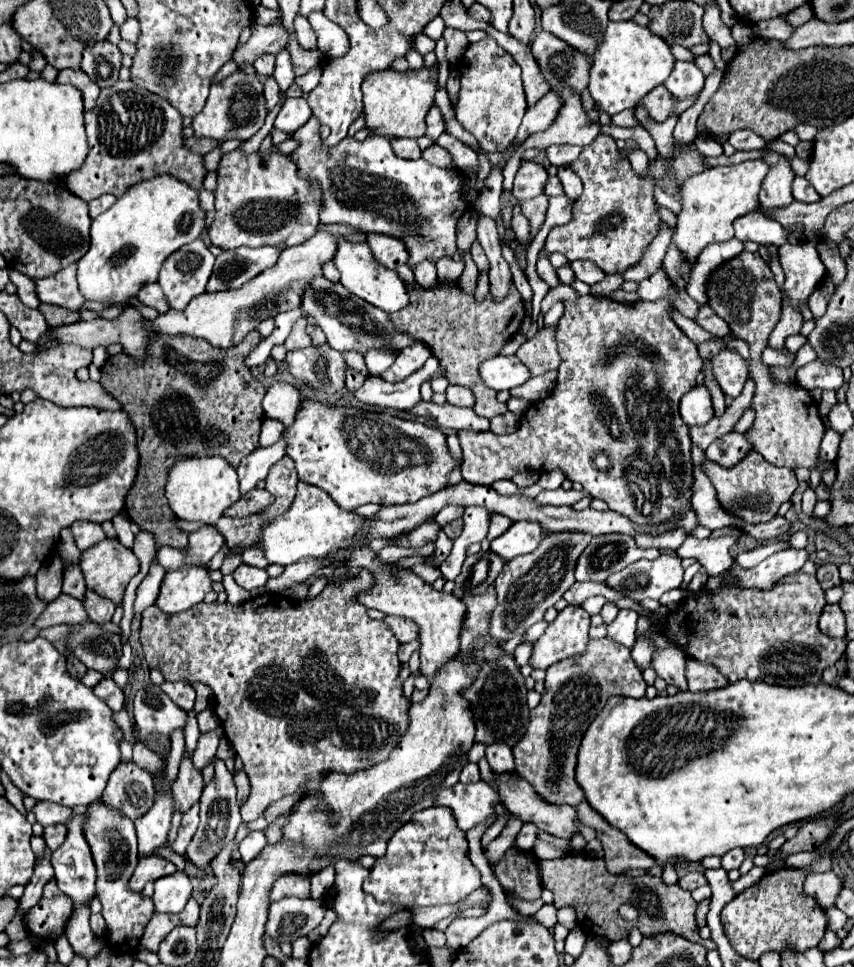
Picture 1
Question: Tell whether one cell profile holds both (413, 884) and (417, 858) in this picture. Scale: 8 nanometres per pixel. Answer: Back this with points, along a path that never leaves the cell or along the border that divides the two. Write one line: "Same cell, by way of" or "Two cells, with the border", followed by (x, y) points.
Same cell, by way of (409, 874)

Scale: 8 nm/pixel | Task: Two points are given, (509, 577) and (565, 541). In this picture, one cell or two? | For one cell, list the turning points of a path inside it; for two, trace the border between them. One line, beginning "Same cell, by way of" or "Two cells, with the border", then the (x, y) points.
Same cell, by way of (509, 578), (525, 579)

